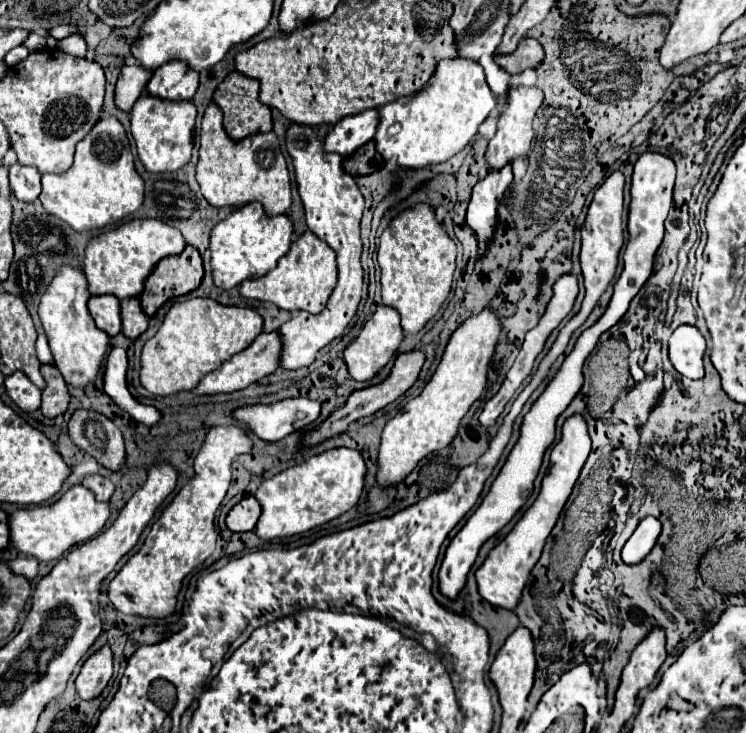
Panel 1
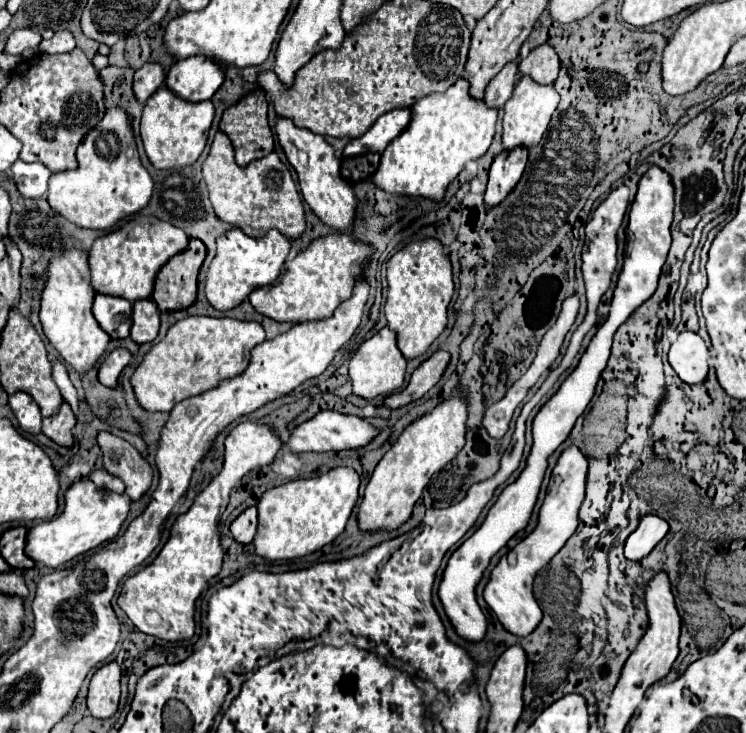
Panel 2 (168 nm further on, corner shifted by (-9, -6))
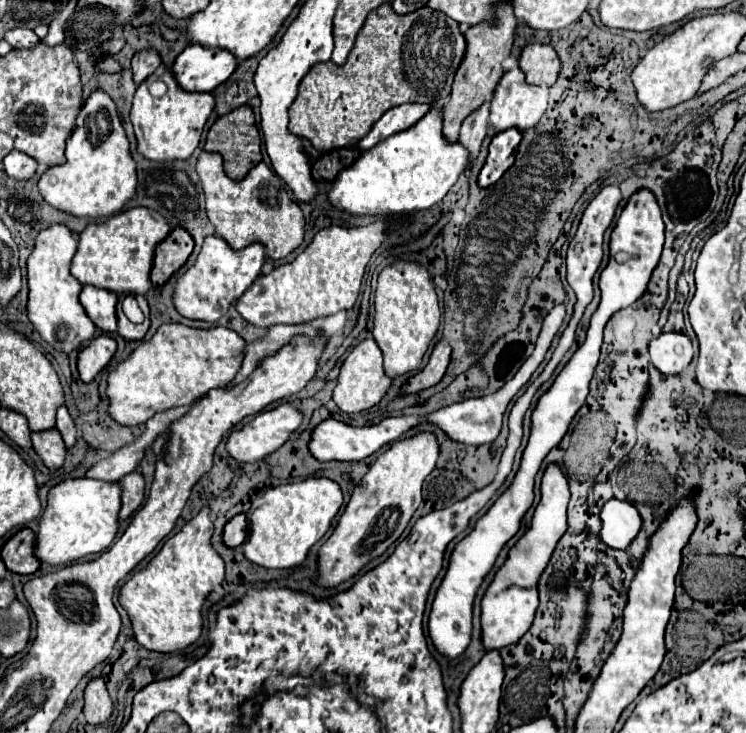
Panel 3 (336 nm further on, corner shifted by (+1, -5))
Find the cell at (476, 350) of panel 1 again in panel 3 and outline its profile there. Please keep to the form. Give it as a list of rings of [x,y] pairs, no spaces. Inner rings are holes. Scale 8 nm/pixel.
[[[420,431],[408,439],[394,441],[390,449],[378,455],[368,473],[354,487],[334,533],[318,551],[320,583],[324,587],[334,587],[352,577],[374,557],[382,555],[402,535],[422,501],[422,483],[436,467],[438,457],[438,437],[430,431]]]

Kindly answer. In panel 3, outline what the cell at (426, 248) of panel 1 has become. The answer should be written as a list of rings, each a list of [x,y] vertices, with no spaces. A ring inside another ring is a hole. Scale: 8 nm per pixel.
[[[396,259],[392,265],[384,267],[378,275],[376,301],[374,301],[374,339],[384,353],[384,371],[392,379],[396,375],[416,371],[422,363],[422,357],[440,327],[440,305],[432,275],[418,261]]]

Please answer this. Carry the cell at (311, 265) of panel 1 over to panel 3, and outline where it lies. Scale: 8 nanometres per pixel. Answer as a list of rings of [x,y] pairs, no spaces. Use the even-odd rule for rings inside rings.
[[[384,223],[366,227],[326,227],[320,229],[312,243],[290,263],[278,265],[272,273],[260,275],[254,285],[236,301],[238,313],[252,325],[272,327],[278,323],[298,325],[318,317],[350,309],[360,293],[360,281],[372,253],[384,241]]]

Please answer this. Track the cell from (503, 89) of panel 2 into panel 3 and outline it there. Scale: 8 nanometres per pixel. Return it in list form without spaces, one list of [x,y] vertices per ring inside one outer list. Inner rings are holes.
[[[490,101],[482,103],[476,111],[468,115],[468,119],[462,123],[460,131],[460,143],[470,149],[470,161],[478,155],[478,149],[482,145],[482,139],[486,137],[486,127],[488,127],[488,115],[490,115]]]

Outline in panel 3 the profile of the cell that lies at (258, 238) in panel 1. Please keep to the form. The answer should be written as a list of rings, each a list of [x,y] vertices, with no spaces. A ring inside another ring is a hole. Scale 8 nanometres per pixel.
[[[218,235],[206,237],[194,267],[190,267],[178,279],[178,285],[174,291],[174,305],[178,313],[186,319],[216,323],[228,311],[232,301],[236,301],[256,281],[264,261],[266,261],[266,249],[262,247],[262,243],[252,243],[236,251],[236,249],[230,249],[230,245]]]

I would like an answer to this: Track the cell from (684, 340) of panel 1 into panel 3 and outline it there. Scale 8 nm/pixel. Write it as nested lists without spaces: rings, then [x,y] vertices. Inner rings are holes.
[[[662,333],[650,341],[650,361],[664,375],[682,373],[694,357],[694,347],[684,333]]]

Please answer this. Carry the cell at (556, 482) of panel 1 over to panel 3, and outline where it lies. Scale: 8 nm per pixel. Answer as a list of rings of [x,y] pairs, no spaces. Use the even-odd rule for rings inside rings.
[[[550,463],[542,477],[542,499],[534,511],[530,529],[508,551],[508,559],[496,571],[482,597],[482,641],[486,649],[502,649],[516,643],[532,625],[538,607],[536,583],[544,571],[558,539],[566,531],[566,509],[570,501],[570,481],[558,463]]]

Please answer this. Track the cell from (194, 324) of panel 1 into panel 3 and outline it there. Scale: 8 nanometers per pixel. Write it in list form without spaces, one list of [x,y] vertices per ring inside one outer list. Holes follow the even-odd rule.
[[[182,323],[160,325],[150,341],[142,341],[132,351],[132,355],[126,361],[122,361],[108,375],[106,393],[110,397],[112,419],[118,421],[120,425],[128,425],[128,427],[146,423],[152,415],[156,415],[160,411],[166,411],[166,409],[172,409],[178,405],[186,405],[186,403],[194,403],[196,399],[206,395],[210,389],[228,385],[230,379],[234,379],[234,375],[238,373],[238,363],[242,363],[242,347],[246,347],[246,341],[236,331],[226,329],[226,327],[196,329],[196,327],[188,327]],[[230,349],[238,349],[238,355],[232,357]]]

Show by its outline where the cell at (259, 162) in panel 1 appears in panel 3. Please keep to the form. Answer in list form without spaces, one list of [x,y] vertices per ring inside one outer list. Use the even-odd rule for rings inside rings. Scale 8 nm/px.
[[[202,151],[196,171],[206,195],[208,219],[232,249],[242,249],[258,241],[266,247],[270,259],[282,259],[304,241],[304,215],[296,201],[288,197],[280,177],[264,161],[252,167],[244,179],[234,181],[224,173],[218,153]]]

